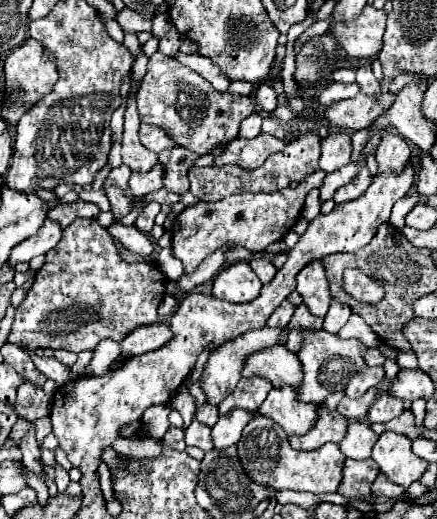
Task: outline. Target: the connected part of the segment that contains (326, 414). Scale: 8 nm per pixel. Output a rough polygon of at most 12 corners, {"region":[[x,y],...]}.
{"region":[[319,403],[319,421],[303,437],[289,437],[293,449],[313,451],[339,443],[347,419]]}

